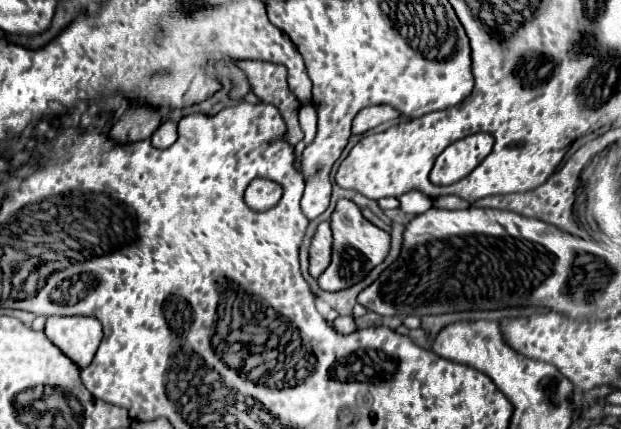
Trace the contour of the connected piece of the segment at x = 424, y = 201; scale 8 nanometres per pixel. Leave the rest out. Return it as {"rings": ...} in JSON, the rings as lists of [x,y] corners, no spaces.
{"rings":[[[405,192],[405,196],[399,196],[399,202],[407,214],[423,214],[433,206],[433,200],[423,192]]]}

